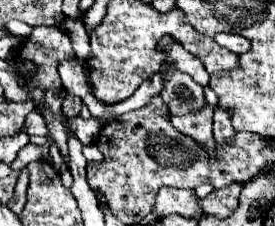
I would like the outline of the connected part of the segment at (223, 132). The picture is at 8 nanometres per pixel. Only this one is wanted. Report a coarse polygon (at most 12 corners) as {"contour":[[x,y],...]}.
{"contour":[[214,109],[214,139],[224,143],[236,131],[224,109]]}

